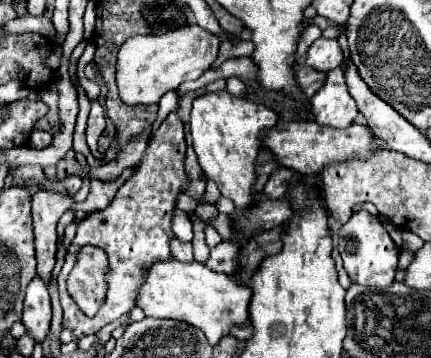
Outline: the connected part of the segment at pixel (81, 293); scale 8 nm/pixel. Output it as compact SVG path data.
M83 246L67 278L67 292L85 316L95 316L107 292L107 256L101 248Z

